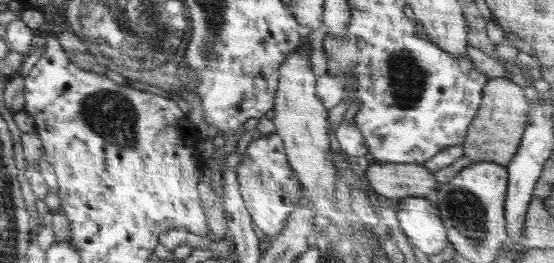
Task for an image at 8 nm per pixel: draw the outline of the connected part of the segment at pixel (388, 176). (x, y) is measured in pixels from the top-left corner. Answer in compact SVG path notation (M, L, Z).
M374 163L369 165L366 171L369 186L380 196L389 200L391 207L397 213L399 201L408 197L431 197L438 190L439 185L435 181L434 172L427 171L423 165L391 165Z

